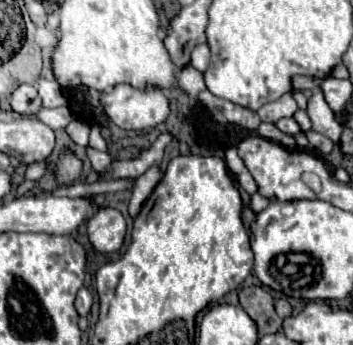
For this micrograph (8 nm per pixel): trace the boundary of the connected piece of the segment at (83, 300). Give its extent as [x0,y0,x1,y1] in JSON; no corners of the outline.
[76,287,94,317]

